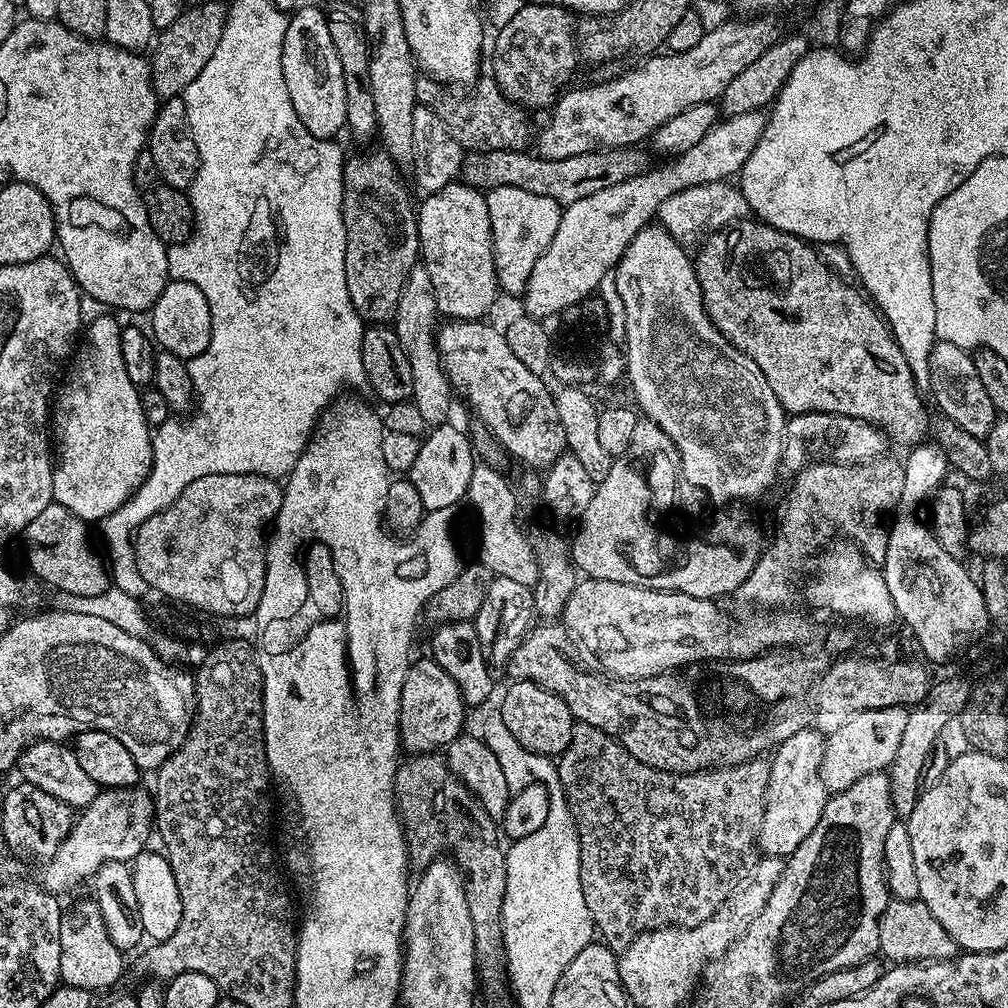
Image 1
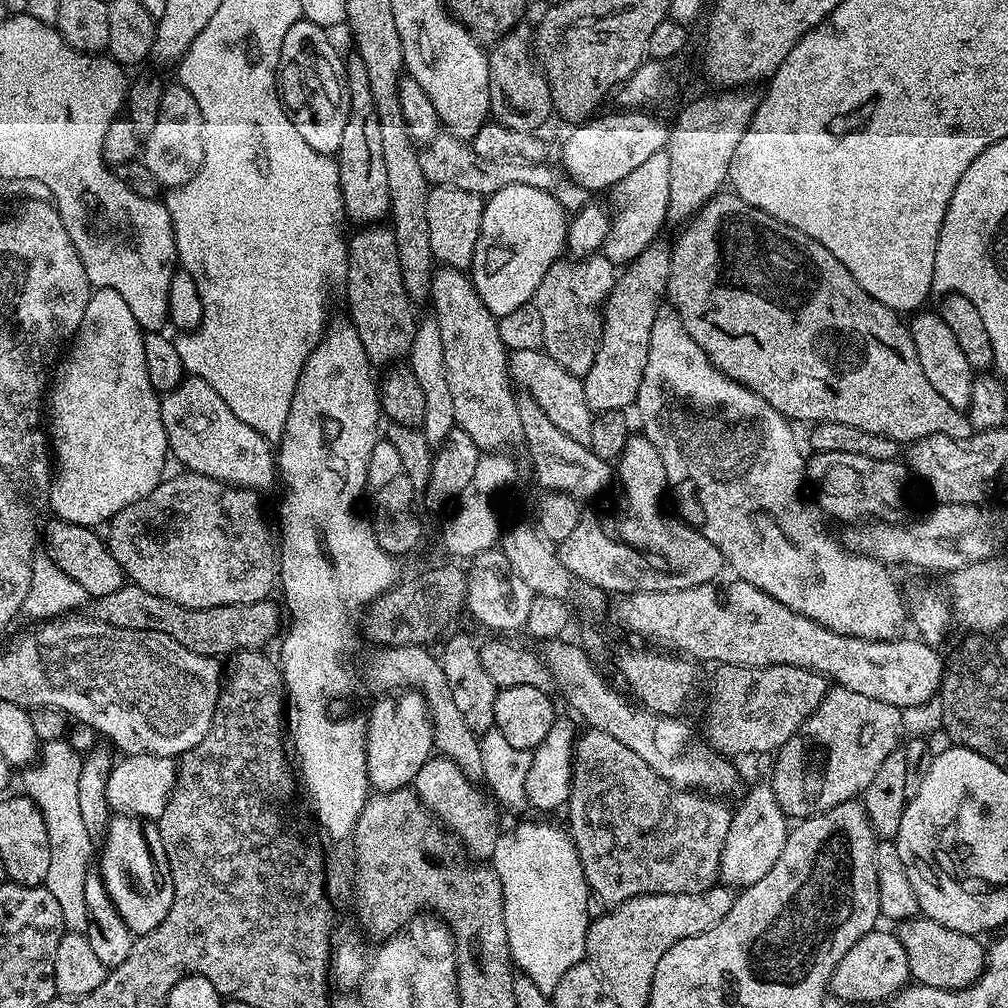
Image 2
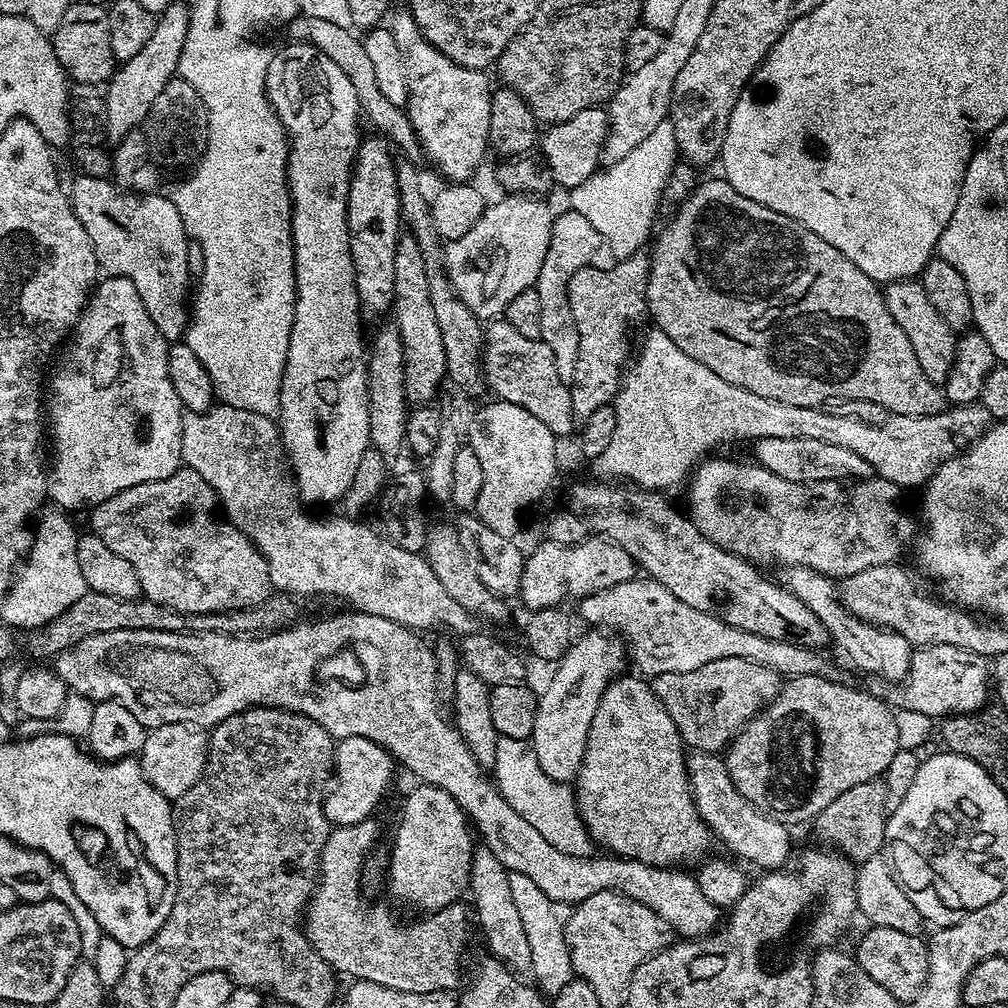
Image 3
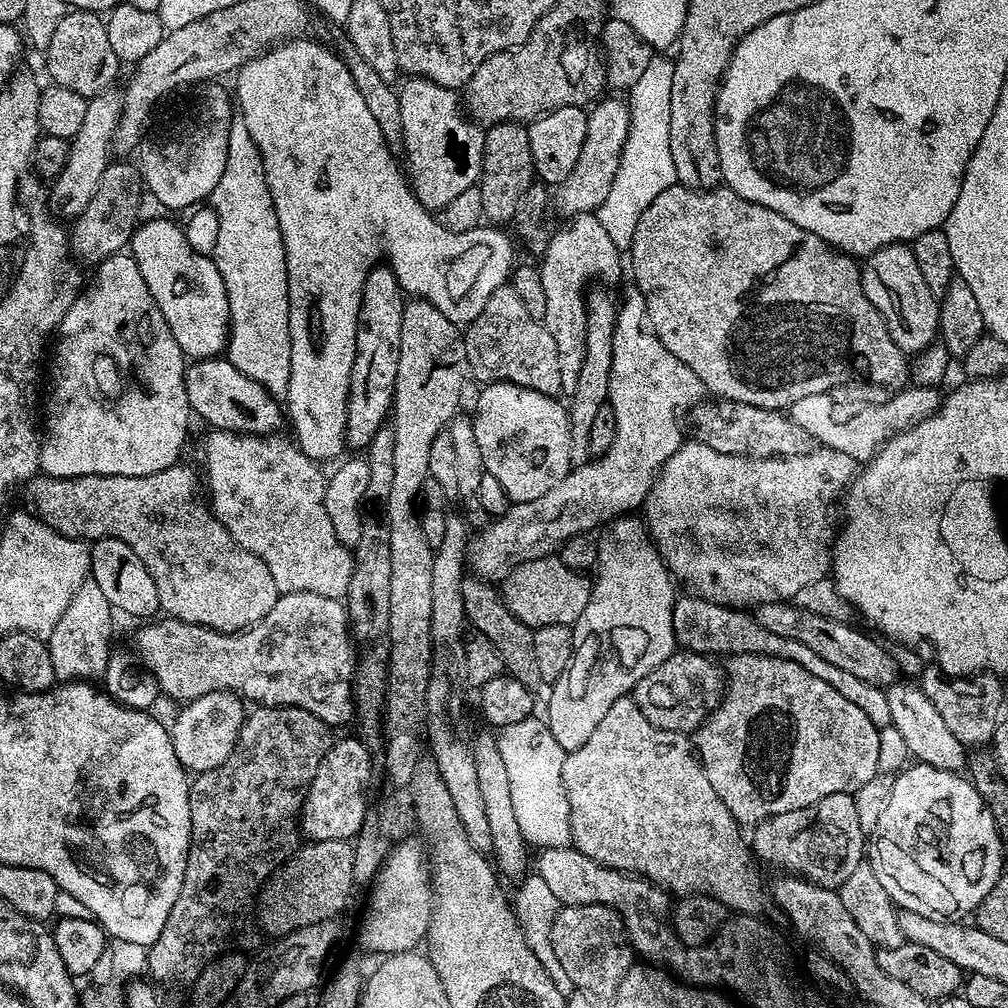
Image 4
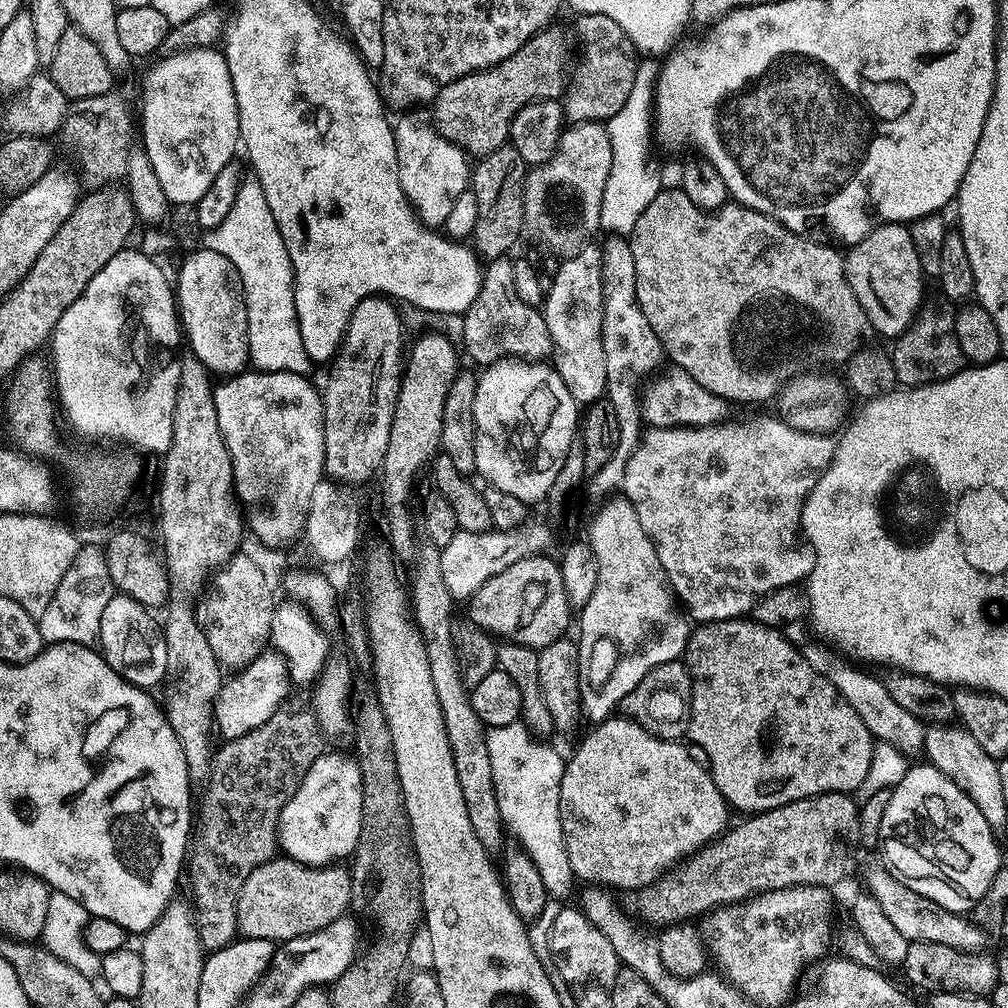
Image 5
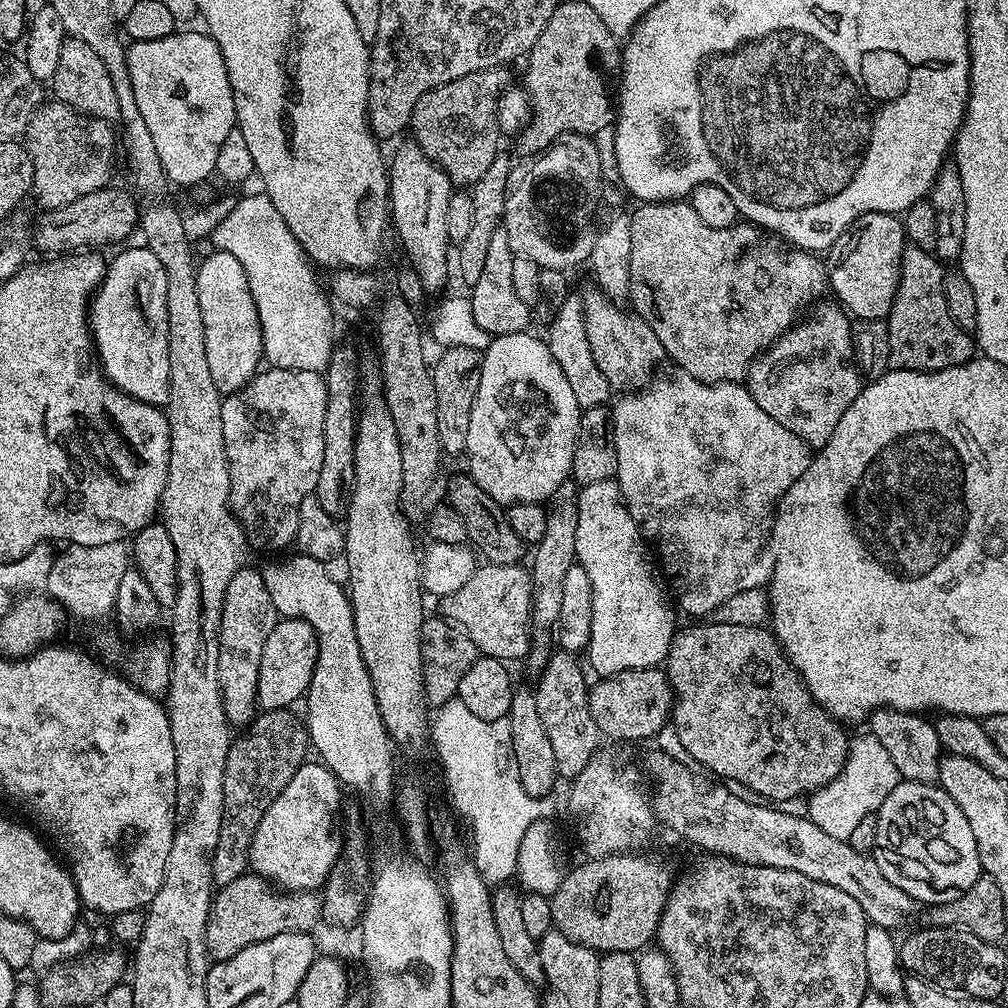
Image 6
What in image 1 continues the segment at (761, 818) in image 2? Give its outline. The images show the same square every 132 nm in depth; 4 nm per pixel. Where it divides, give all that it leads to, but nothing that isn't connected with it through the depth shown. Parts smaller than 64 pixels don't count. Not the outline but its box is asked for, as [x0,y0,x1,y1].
[756,726,830,858]

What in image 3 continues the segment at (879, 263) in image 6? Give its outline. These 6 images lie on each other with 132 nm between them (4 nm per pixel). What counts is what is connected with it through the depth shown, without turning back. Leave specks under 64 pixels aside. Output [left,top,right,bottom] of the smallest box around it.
[883,279,957,385]

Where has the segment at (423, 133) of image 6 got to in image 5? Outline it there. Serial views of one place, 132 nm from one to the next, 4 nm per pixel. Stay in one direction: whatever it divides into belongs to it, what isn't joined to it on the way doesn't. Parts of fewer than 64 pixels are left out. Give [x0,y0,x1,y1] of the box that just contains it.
[430,26,568,157]

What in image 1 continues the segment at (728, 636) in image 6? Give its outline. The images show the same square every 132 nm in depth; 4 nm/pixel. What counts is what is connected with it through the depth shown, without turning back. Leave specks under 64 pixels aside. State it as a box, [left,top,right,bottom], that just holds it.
[820,706,908,793]

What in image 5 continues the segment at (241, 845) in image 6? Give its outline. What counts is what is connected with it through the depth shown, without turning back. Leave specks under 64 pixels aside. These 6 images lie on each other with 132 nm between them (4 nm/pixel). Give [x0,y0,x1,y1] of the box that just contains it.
[186,702,326,950]

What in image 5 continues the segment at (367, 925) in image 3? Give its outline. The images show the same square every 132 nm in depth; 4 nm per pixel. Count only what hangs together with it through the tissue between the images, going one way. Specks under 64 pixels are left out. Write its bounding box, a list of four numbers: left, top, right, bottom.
[236,858,352,940]

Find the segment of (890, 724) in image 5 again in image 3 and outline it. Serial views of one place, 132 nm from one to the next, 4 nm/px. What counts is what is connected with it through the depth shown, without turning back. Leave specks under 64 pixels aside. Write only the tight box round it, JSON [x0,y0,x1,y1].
[579,578,841,680]

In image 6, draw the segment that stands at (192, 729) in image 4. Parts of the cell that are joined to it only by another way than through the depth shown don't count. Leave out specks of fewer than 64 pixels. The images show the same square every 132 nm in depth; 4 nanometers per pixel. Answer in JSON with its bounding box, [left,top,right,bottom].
[258,619,316,709]

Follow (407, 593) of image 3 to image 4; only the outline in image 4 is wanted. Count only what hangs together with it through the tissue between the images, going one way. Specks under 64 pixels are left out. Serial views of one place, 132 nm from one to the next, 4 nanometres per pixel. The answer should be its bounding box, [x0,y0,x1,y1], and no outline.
[204,430,353,600]

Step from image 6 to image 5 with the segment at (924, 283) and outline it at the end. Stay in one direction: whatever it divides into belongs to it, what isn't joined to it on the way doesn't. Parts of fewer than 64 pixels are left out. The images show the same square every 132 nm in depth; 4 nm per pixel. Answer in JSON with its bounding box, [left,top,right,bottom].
[890,299,965,386]

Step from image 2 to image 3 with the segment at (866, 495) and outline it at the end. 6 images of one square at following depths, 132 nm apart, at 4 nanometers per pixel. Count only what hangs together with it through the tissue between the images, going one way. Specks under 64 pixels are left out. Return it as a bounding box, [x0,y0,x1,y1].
[755,438,873,484]

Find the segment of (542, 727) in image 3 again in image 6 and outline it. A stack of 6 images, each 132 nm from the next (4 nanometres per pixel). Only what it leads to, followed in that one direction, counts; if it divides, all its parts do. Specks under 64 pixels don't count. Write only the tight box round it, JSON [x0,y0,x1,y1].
[586,536,678,677]

